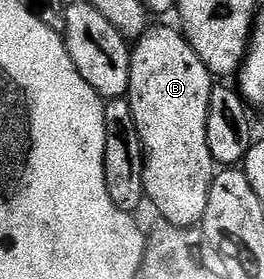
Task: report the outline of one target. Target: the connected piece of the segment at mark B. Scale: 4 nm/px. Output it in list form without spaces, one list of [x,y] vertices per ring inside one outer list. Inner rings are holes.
[[[149,26],[148,30],[135,40],[130,51],[132,60],[126,104],[128,103],[129,109],[132,110],[132,119],[136,122],[136,135],[144,146],[142,175],[144,171],[144,191],[148,194],[149,201],[156,206],[159,218],[163,222],[180,227],[195,227],[204,222],[212,178],[218,170],[218,164],[212,158],[210,145],[206,141],[206,117],[214,76],[206,69],[202,57],[194,53],[183,34],[173,27]]]

